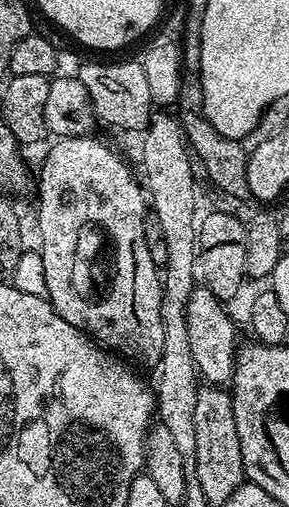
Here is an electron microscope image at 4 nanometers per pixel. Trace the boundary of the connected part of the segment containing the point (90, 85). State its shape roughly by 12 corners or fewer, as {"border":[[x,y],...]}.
{"border":[[142,61],[87,62],[77,76],[96,119],[146,131]]}

